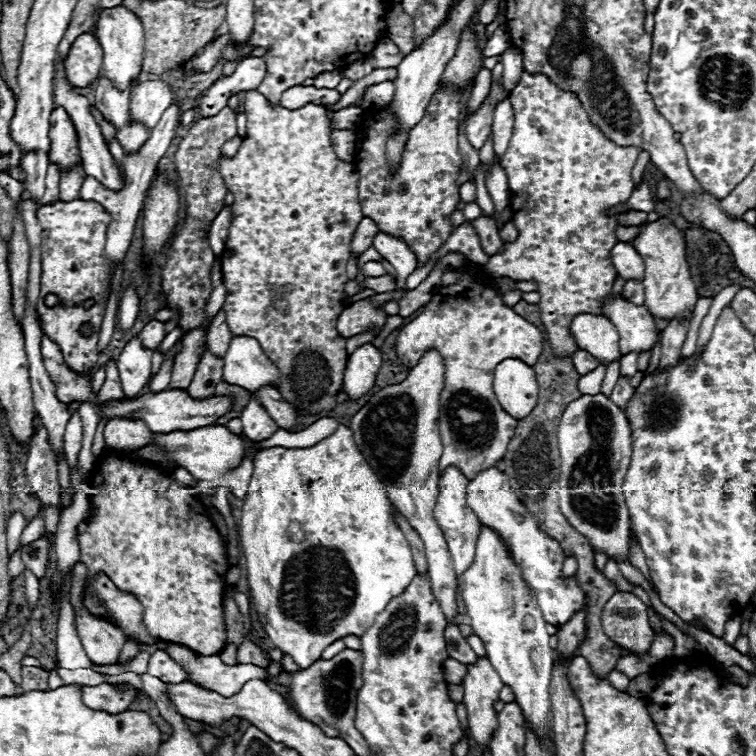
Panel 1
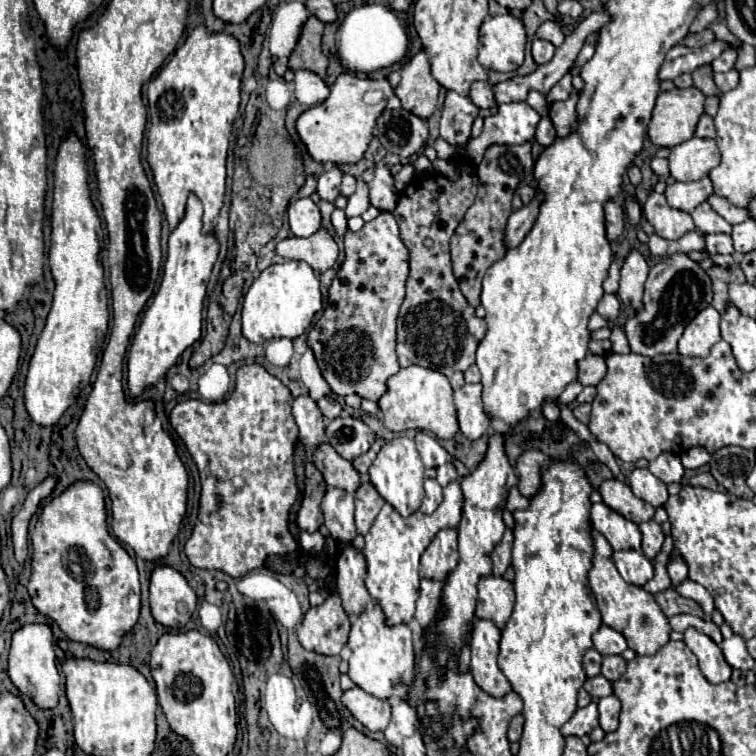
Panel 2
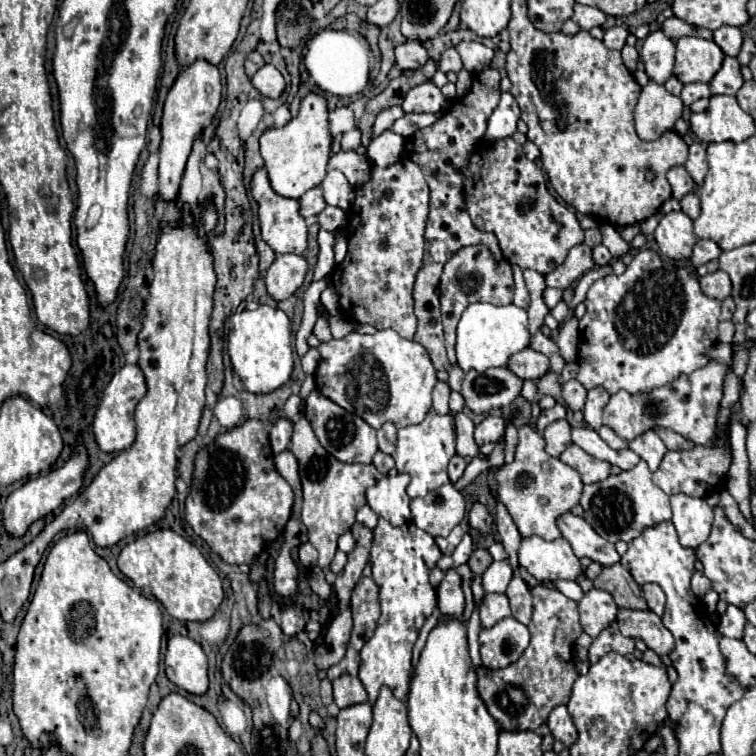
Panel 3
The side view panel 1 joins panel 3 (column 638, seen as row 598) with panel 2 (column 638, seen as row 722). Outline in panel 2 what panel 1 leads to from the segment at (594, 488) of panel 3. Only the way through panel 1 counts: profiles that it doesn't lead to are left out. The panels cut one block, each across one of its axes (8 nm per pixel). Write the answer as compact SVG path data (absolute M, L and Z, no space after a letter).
M606 504L592 506L592 526L610 542L614 550L640 550L642 534L638 526Z

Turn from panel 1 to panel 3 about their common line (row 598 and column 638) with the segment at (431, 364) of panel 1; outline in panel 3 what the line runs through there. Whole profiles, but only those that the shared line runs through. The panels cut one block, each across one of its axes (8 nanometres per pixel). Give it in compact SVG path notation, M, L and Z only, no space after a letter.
M650 430L650 432L642 434L642 436L638 436L636 440L632 440L632 442L630 442L630 448L632 448L642 460L648 462L648 466L650 466L652 472L660 466L664 454L668 452L668 448L664 446L664 442L660 440L660 436L658 436L654 430Z

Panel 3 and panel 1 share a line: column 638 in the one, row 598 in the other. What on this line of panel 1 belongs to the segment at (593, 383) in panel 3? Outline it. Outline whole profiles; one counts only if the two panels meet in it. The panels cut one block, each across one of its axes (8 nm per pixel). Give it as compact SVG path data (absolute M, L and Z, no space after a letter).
M340 424L332 436L324 438L322 442L318 442L312 448L274 446L274 448L266 448L266 450L256 454L254 474L252 474L250 488L248 488L248 494L246 494L244 504L242 504L242 518L240 518L240 526L238 526L238 536L240 536L242 550L244 550L244 568L246 568L250 600L252 600L252 606L256 610L256 616L262 622L262 626L264 626L266 634L270 636L272 644L282 654L288 654L300 668L308 668L310 664L320 660L320 652L324 652L324 648L330 646L332 642L336 642L336 640L340 640L340 638L344 638L348 634L362 636L366 626L372 624L372 618L380 610L384 610L386 604L394 596L402 594L404 588L408 586L408 582L412 582L412 578L416 576L410 544L408 544L408 540L404 538L402 530L398 528L398 524L394 520L392 504L390 504L386 492L382 490L376 474L372 472L372 468L368 466L368 462L360 454L358 446L354 444L352 430L348 426L344 426L344 424Z

